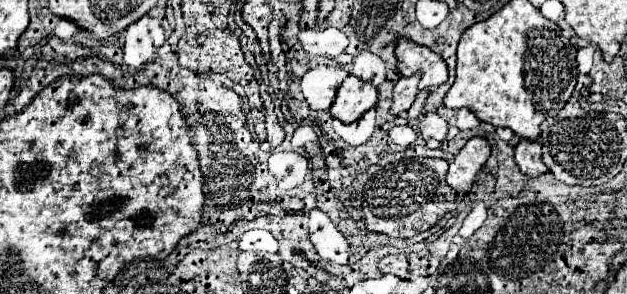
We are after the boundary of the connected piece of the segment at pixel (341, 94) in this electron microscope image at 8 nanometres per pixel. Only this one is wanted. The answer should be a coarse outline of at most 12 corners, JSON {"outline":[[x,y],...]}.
{"outline":[[347,76],[331,104],[351,124],[377,104],[377,88]]}

